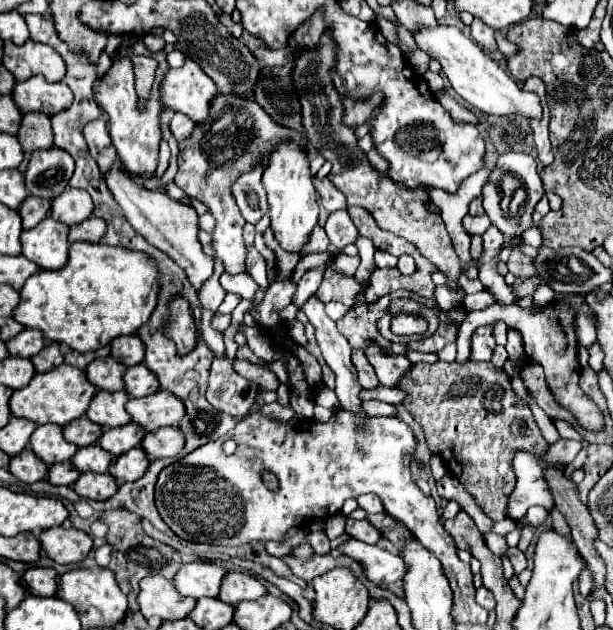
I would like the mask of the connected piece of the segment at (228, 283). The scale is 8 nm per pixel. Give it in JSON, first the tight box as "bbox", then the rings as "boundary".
{"bbox":[220,272,258,301],"boundary":[[[247,272],[234,276],[227,274],[226,277],[224,279],[224,276],[222,275],[220,283],[227,293],[237,294],[241,296],[242,299],[247,299],[249,301],[254,300],[258,285]]]}

